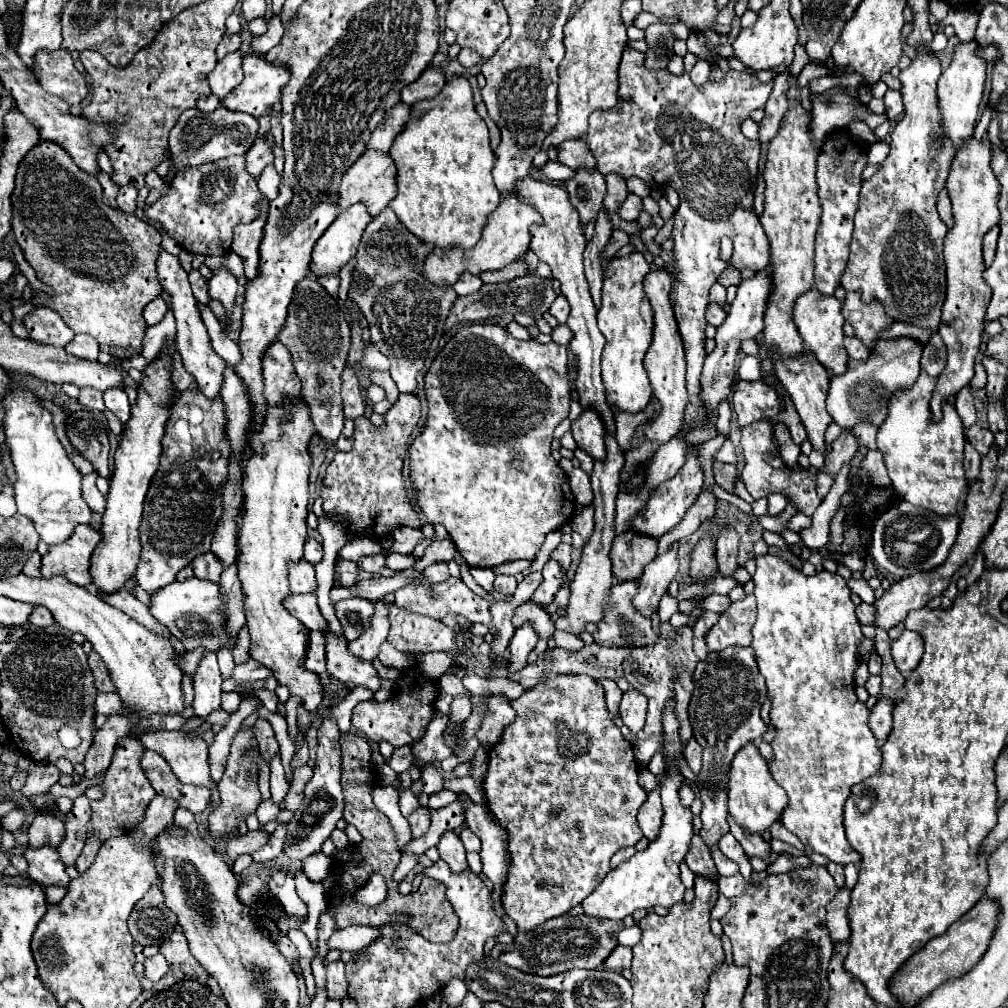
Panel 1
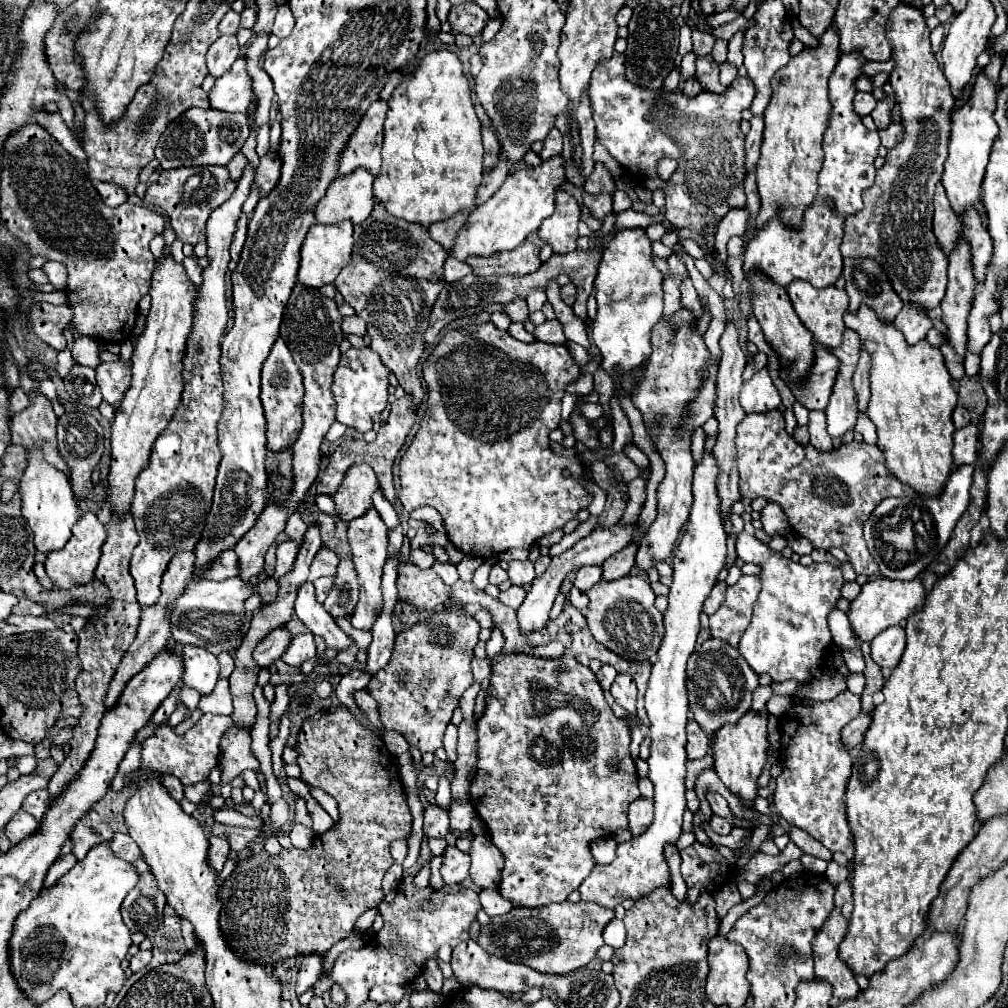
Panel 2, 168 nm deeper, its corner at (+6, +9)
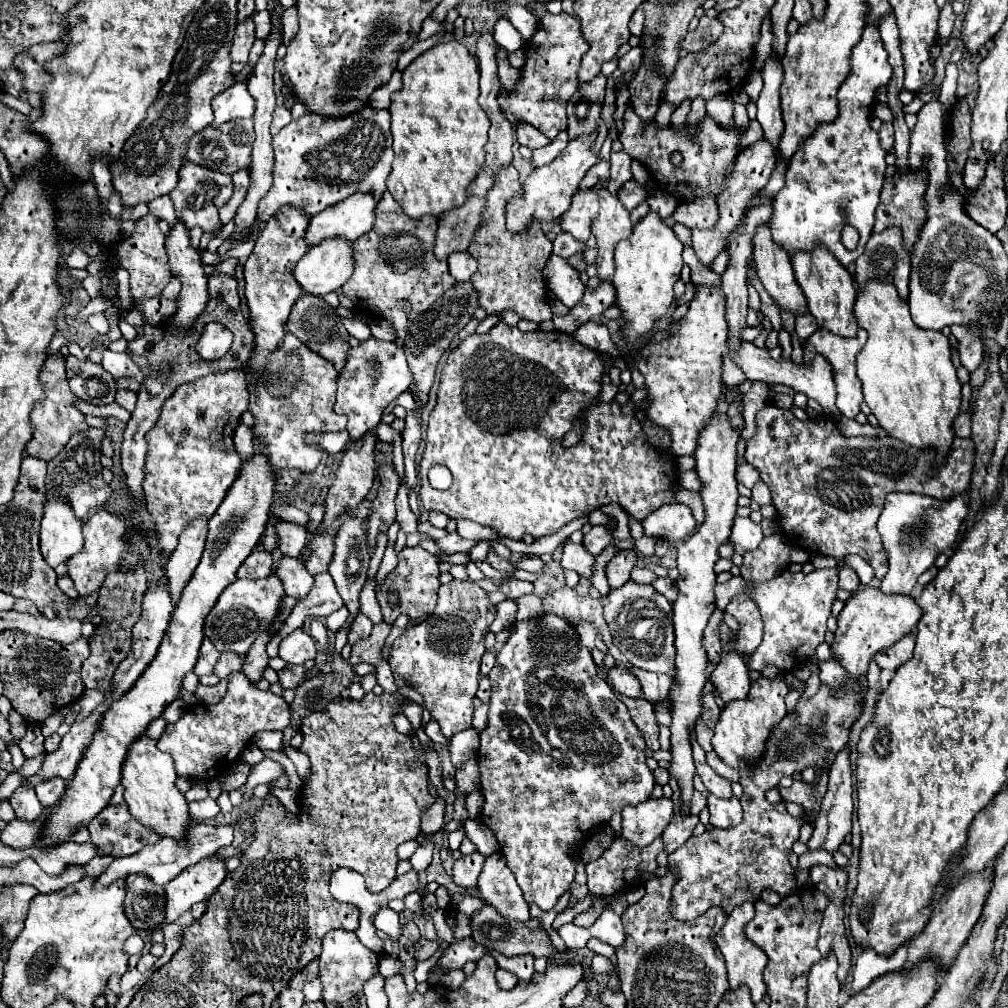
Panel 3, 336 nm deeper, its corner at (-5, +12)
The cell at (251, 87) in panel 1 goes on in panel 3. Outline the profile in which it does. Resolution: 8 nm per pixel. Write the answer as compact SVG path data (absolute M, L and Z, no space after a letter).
M236 78L232 88L226 88L212 100L212 110L214 110L212 124L222 124L226 120L236 120L236 118L252 118L254 108L256 100L248 92L248 80Z

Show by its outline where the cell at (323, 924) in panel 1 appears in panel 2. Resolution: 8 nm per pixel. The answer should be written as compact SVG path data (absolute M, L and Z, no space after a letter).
M303 955L301 957L301 967L297 973L297 981L295 981L295 993L303 995L307 989L311 989L315 985L315 981L321 975L321 957L319 955Z

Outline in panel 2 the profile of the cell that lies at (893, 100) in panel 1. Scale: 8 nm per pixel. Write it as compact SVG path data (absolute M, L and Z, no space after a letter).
M887 97L887 99L881 99L879 103L877 103L877 107L873 109L873 113L871 113L871 117L873 117L873 121L875 121L875 125L877 125L877 129L881 131L881 129L887 129L887 125L891 123L891 107L895 105L895 99L891 99L891 97Z

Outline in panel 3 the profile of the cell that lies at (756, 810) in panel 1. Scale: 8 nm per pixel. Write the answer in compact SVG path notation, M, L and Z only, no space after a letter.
M778 674L776 680L760 678L758 682L752 682L746 700L732 700L724 706L712 738L714 752L720 756L724 764L732 766L734 770L740 770L740 762L742 762L748 772L754 772L760 766L774 728L786 716L786 704L784 704L786 694L788 694L788 686L784 682L784 674Z

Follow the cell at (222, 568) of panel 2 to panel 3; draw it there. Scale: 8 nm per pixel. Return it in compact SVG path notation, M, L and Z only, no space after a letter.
M252 550L250 556L242 562L242 566L238 568L236 576L238 578L264 578L270 574L270 566L272 566L272 556L270 552L264 550Z

